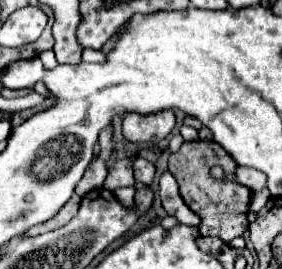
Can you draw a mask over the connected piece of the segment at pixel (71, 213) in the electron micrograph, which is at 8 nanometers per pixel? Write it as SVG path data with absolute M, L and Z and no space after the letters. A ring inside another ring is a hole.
M74 194L72 200L68 200L68 204L64 204L64 208L62 208L62 210L60 210L52 220L48 220L48 222L44 222L44 224L38 224L36 228L30 228L28 232L24 232L24 238L34 238L34 236L44 234L44 232L48 232L48 230L62 228L64 224L68 224L68 222L76 216L78 206L80 206L80 198Z

